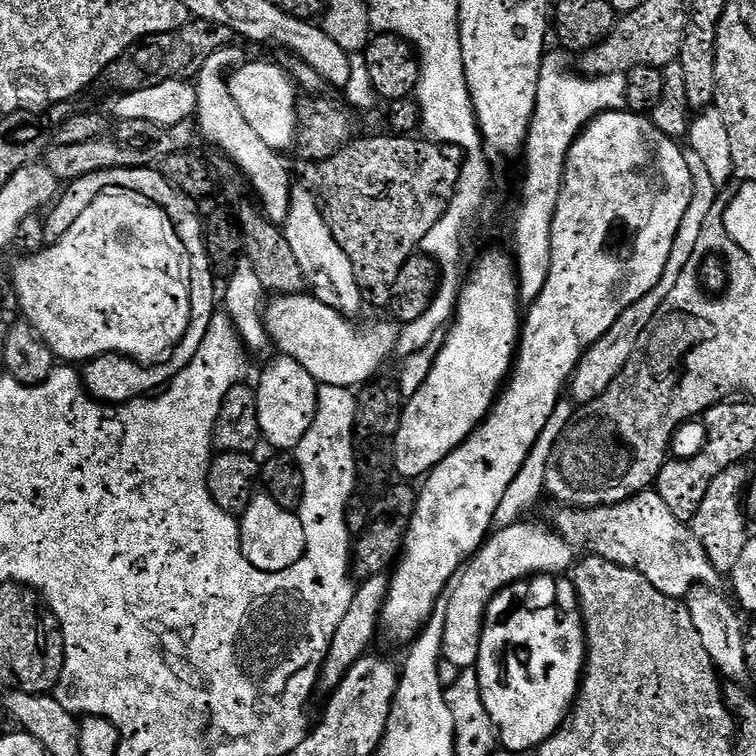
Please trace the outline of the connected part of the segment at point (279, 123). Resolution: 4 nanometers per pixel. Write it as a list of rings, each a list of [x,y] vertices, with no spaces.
[[[256,60],[253,64],[244,62],[229,75],[228,85],[234,102],[238,102],[238,110],[242,110],[242,118],[250,122],[250,126],[266,142],[266,146],[277,150],[292,148],[296,143],[296,108],[298,105],[297,85],[291,75],[284,72],[276,64],[267,64],[264,60]]]

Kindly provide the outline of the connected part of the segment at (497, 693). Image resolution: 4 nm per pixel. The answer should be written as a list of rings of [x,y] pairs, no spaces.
[[[537,574],[529,579],[520,580],[511,584],[509,588],[503,588],[493,600],[488,603],[488,610],[484,614],[484,631],[480,633],[480,656],[476,659],[474,671],[480,679],[482,690],[482,702],[490,714],[492,724],[496,728],[496,734],[501,745],[504,744],[512,752],[528,752],[539,749],[541,744],[556,733],[567,721],[574,705],[578,700],[578,693],[582,688],[582,677],[586,663],[586,633],[584,631],[584,619],[580,611],[580,601],[576,595],[576,586],[571,579],[557,578],[552,574]]]

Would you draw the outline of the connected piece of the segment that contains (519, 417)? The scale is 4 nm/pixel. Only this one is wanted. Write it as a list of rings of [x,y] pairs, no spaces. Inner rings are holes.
[[[627,110],[600,113],[576,137],[564,163],[564,185],[560,191],[556,213],[552,219],[549,277],[546,278],[546,284],[543,286],[542,292],[530,304],[526,315],[523,317],[522,331],[510,379],[505,383],[499,395],[497,395],[496,403],[492,406],[492,411],[484,417],[482,423],[451,454],[446,458],[442,458],[442,462],[438,462],[436,468],[433,468],[427,476],[423,477],[421,484],[424,485],[419,485],[416,509],[412,515],[412,521],[408,523],[408,534],[404,538],[402,555],[395,565],[394,571],[396,573],[391,573],[388,581],[388,596],[384,599],[384,609],[380,611],[380,628],[383,635],[385,632],[390,639],[397,640],[398,643],[405,644],[405,646],[411,645],[416,637],[420,635],[424,625],[432,619],[432,613],[437,611],[439,604],[436,603],[439,602],[440,595],[442,595],[442,600],[446,589],[453,583],[457,573],[461,571],[462,565],[480,548],[480,545],[488,539],[490,533],[493,531],[498,502],[502,502],[502,494],[506,494],[510,482],[514,478],[518,478],[518,470],[522,470],[522,466],[526,462],[530,450],[538,442],[542,430],[546,430],[546,422],[550,422],[550,414],[554,414],[557,404],[561,403],[562,396],[560,396],[560,391],[563,388],[565,391],[566,385],[571,381],[573,373],[576,371],[577,366],[579,366],[580,356],[592,344],[598,342],[603,335],[608,334],[619,316],[628,307],[633,306],[639,299],[642,299],[644,295],[650,294],[658,286],[659,280],[663,278],[663,272],[667,268],[667,263],[670,262],[671,247],[674,246],[675,236],[678,234],[683,215],[686,214],[687,207],[692,198],[692,180],[689,167],[686,166],[686,161],[683,157],[683,152],[684,148],[677,141],[672,140],[666,134],[662,134],[662,130],[658,130],[658,126],[654,126],[647,115]]]

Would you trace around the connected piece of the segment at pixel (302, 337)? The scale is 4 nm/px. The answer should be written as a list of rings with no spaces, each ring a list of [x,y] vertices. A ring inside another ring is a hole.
[[[297,294],[295,296],[277,295],[267,301],[263,309],[264,326],[268,330],[268,339],[274,345],[276,352],[282,356],[294,358],[298,366],[306,369],[316,379],[317,385],[329,384],[330,386],[355,389],[363,386],[373,379],[372,376],[384,364],[384,359],[390,357],[396,350],[397,325],[372,324],[368,332],[360,333],[355,328],[353,321],[338,310],[326,306],[317,296],[311,294]]]

